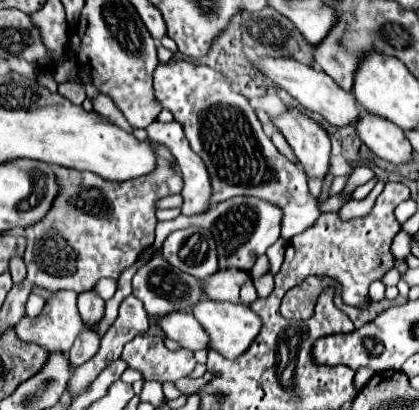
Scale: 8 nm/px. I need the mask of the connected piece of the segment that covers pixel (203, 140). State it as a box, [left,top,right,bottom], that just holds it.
[154,57,320,241]

